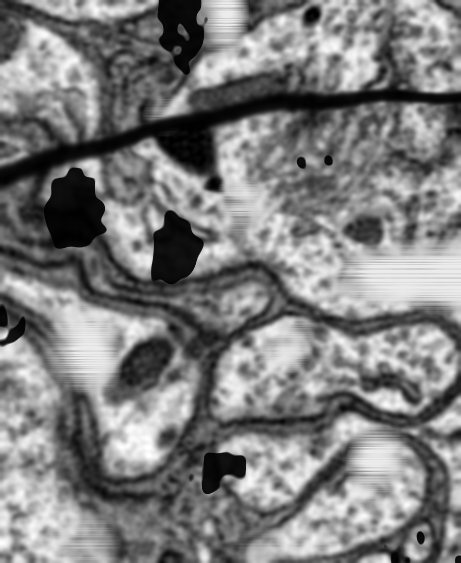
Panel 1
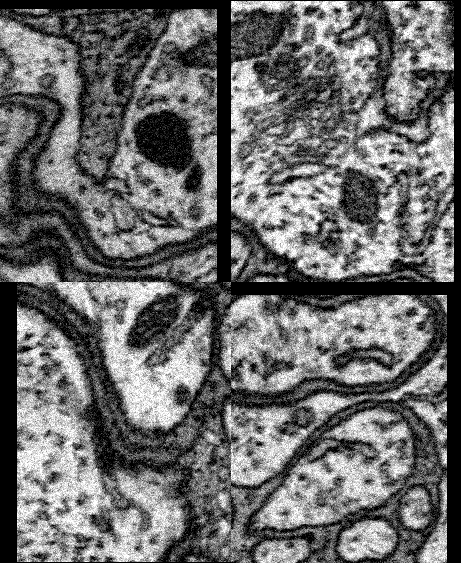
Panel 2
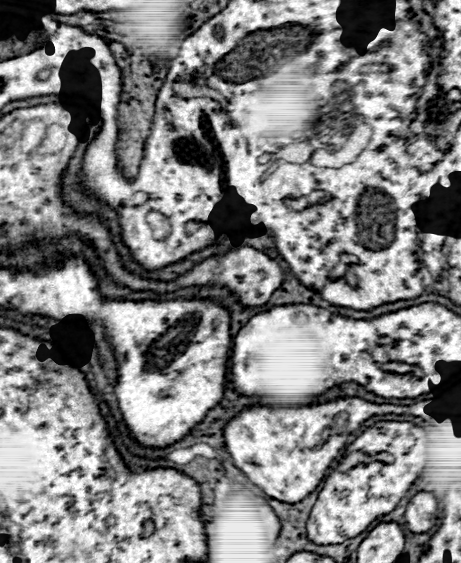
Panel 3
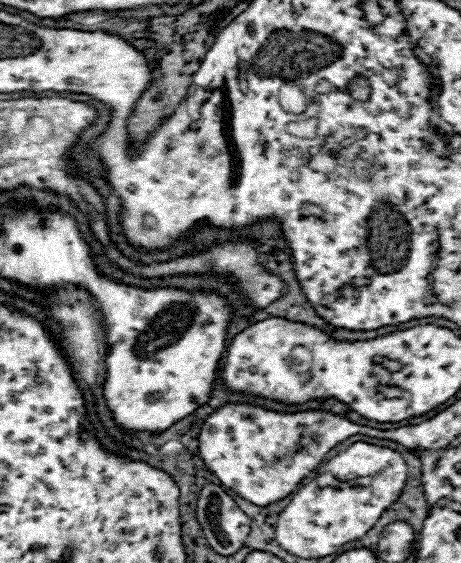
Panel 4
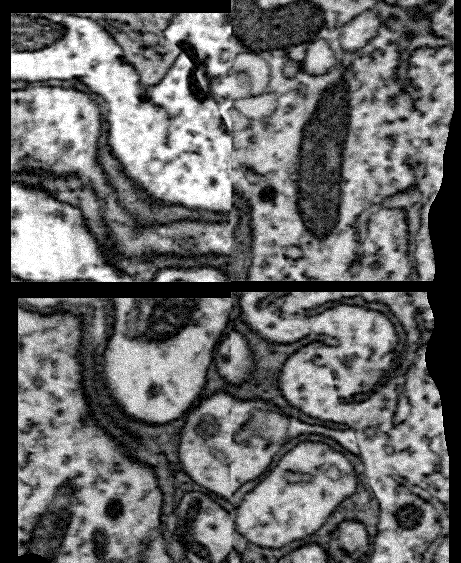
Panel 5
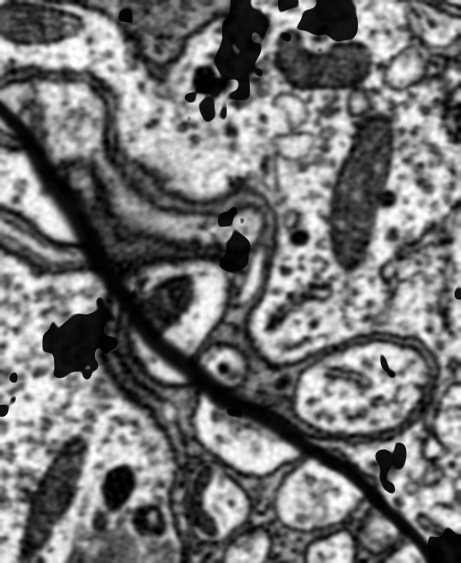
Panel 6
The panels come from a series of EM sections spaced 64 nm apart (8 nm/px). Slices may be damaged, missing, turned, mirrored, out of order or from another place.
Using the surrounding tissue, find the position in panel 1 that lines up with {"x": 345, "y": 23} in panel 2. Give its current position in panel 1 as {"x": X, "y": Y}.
{"x": 370, "y": 76}

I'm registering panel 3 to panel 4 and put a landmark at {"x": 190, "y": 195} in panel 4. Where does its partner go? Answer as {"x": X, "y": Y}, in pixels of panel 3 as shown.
{"x": 188, "y": 191}

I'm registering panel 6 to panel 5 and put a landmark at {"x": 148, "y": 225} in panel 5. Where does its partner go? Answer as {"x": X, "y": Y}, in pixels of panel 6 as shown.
{"x": 140, "y": 232}

